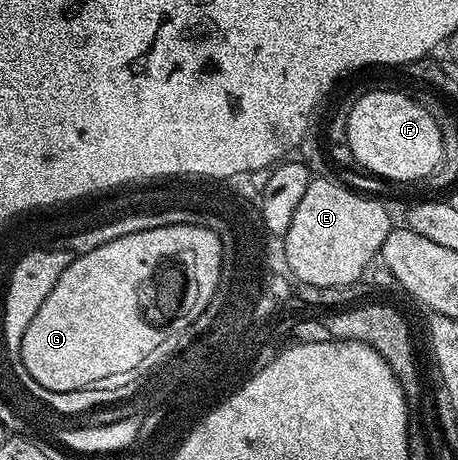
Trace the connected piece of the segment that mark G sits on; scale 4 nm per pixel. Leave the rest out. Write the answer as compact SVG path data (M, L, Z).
M201 225L158 226L155 229L140 230L139 233L125 234L111 242L103 242L103 246L98 246L95 250L75 258L67 266L67 270L63 270L63 274L59 274L59 282L55 282L55 290L51 290L51 294L47 294L43 306L39 306L35 318L27 326L27 334L23 334L21 346L23 366L27 366L27 370L35 377L35 382L40 382L45 387L46 392L80 392L83 388L101 386L106 382L128 377L130 374L136 373L146 362L152 361L170 341L185 332L203 314L208 303L211 302L211 298L217 293L217 287L221 281L221 270L220 238L216 232L205 229Z

